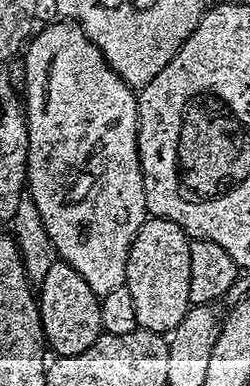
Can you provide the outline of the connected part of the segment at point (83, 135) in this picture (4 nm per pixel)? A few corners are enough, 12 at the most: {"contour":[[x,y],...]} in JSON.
{"contour":[[71,20],[26,43],[27,184],[97,295],[149,217],[139,99]]}

